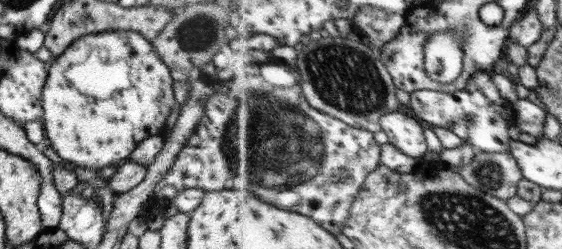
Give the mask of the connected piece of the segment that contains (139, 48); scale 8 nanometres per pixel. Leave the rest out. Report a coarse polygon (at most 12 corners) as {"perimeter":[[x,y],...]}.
{"perimeter":[[132,31],[51,60],[44,142],[120,165],[162,133],[169,68]]}

